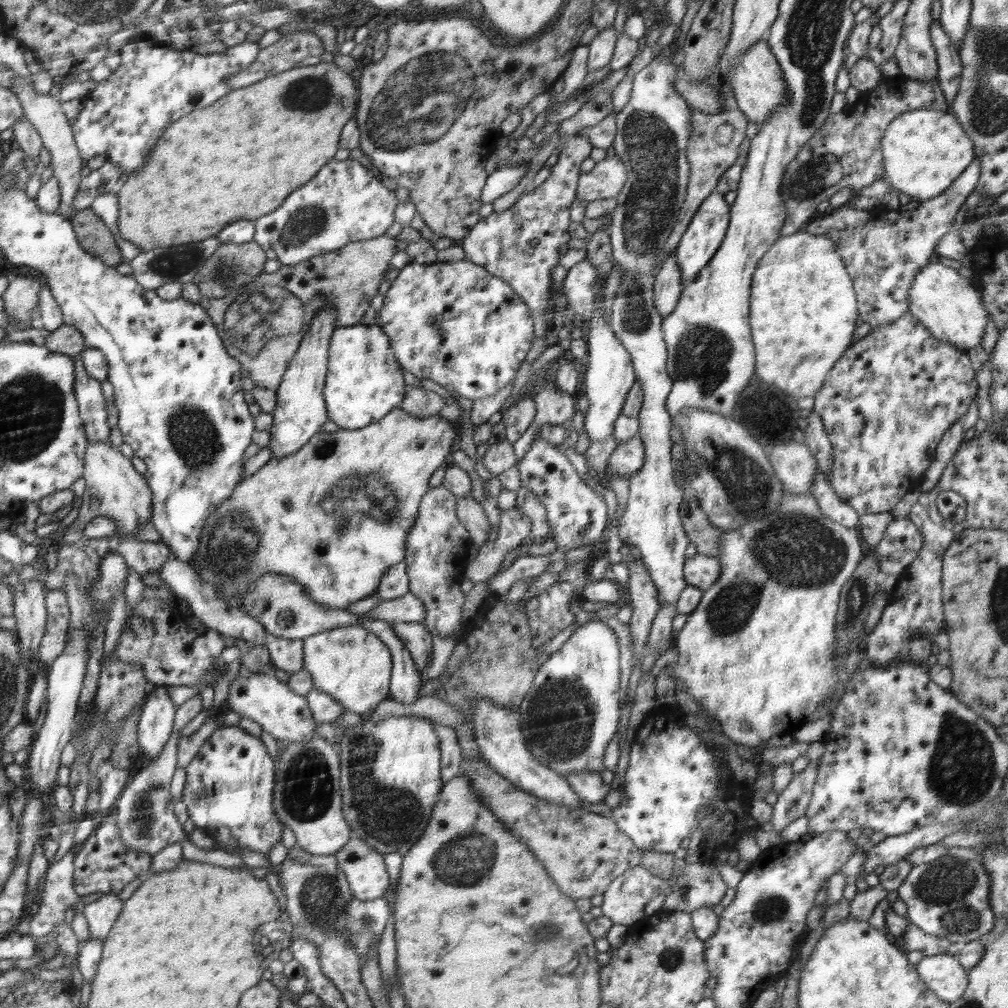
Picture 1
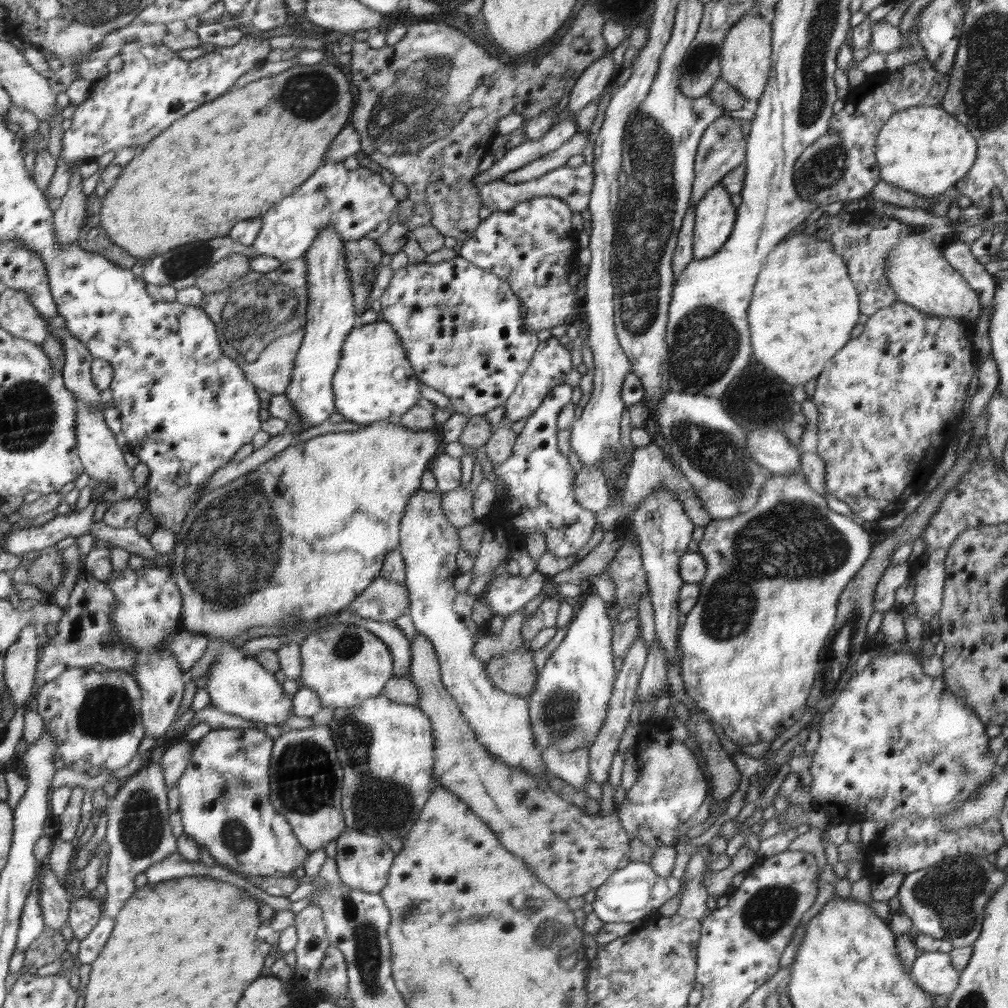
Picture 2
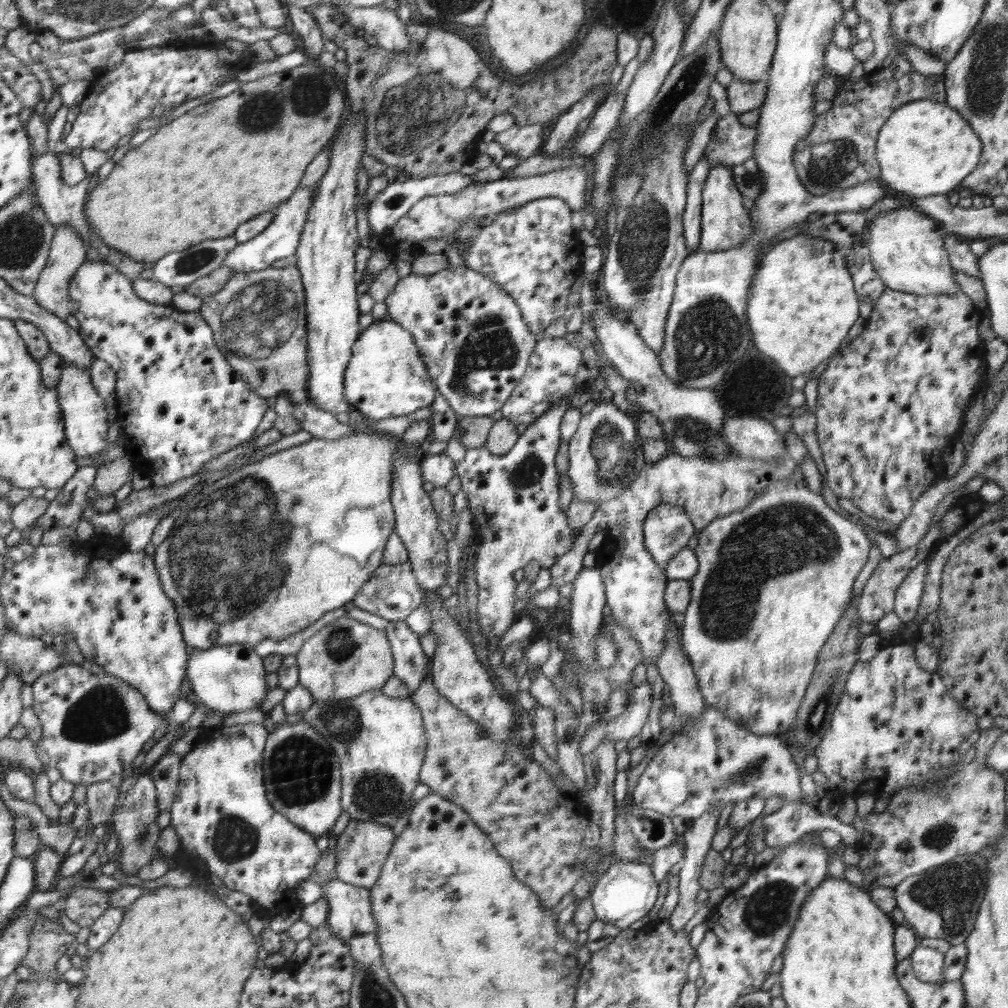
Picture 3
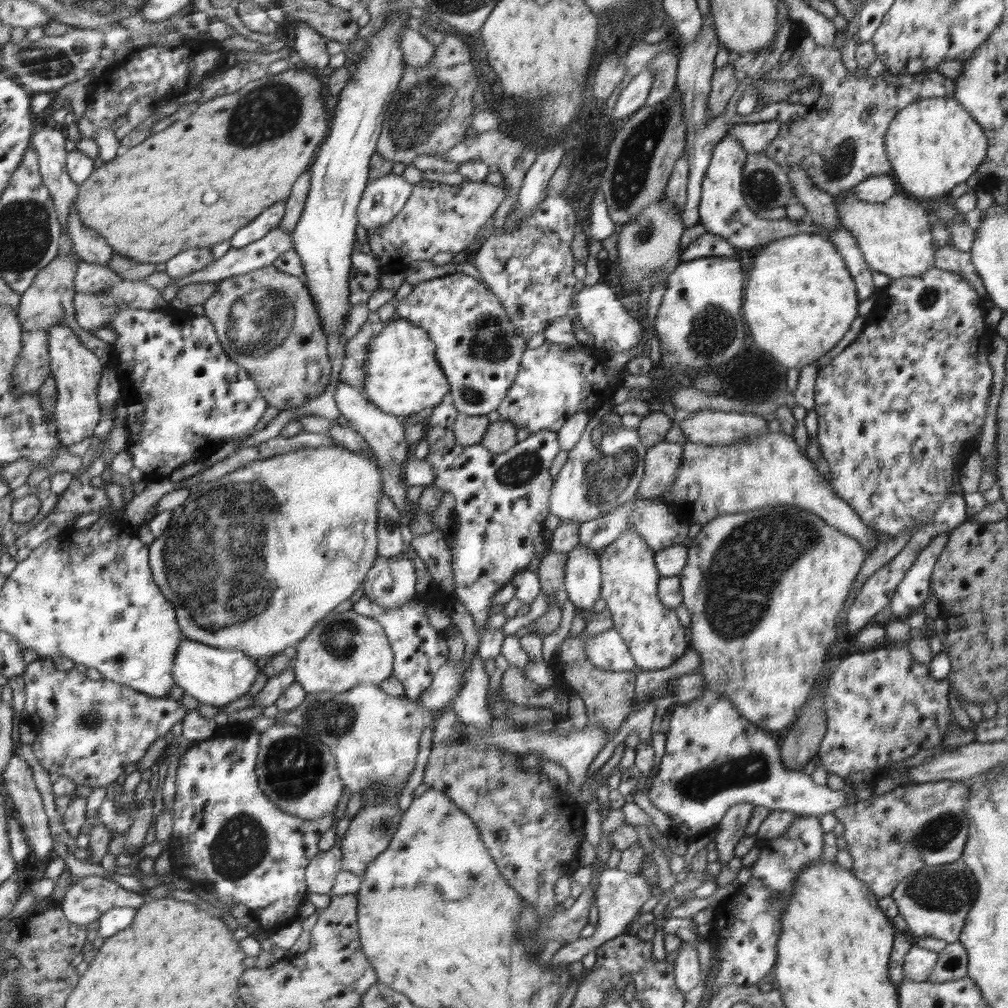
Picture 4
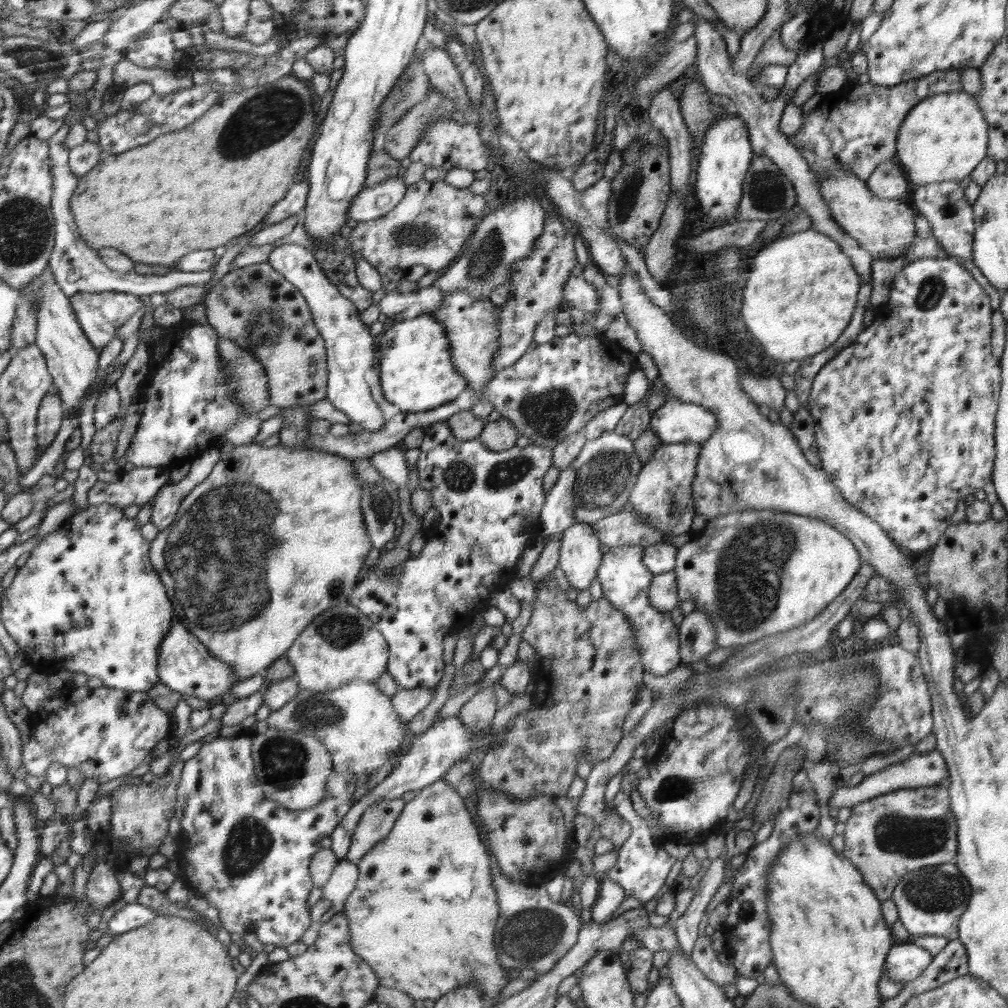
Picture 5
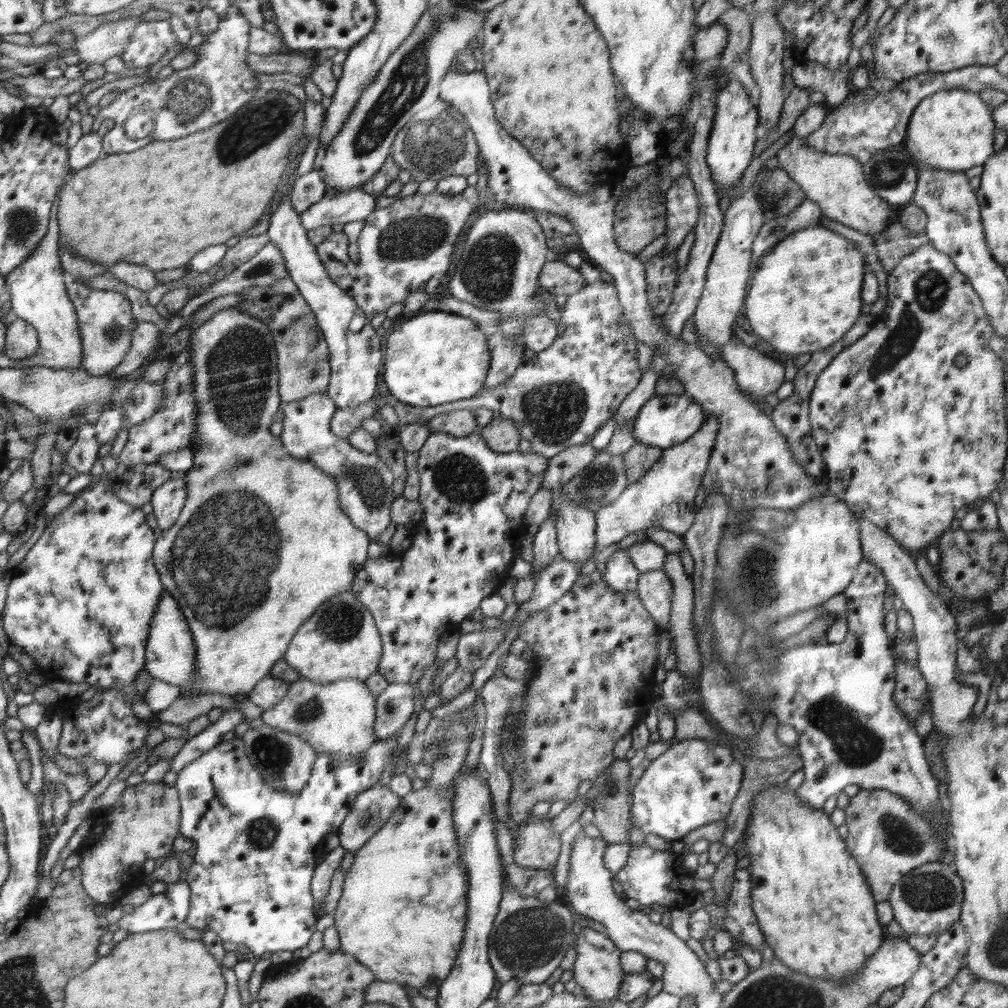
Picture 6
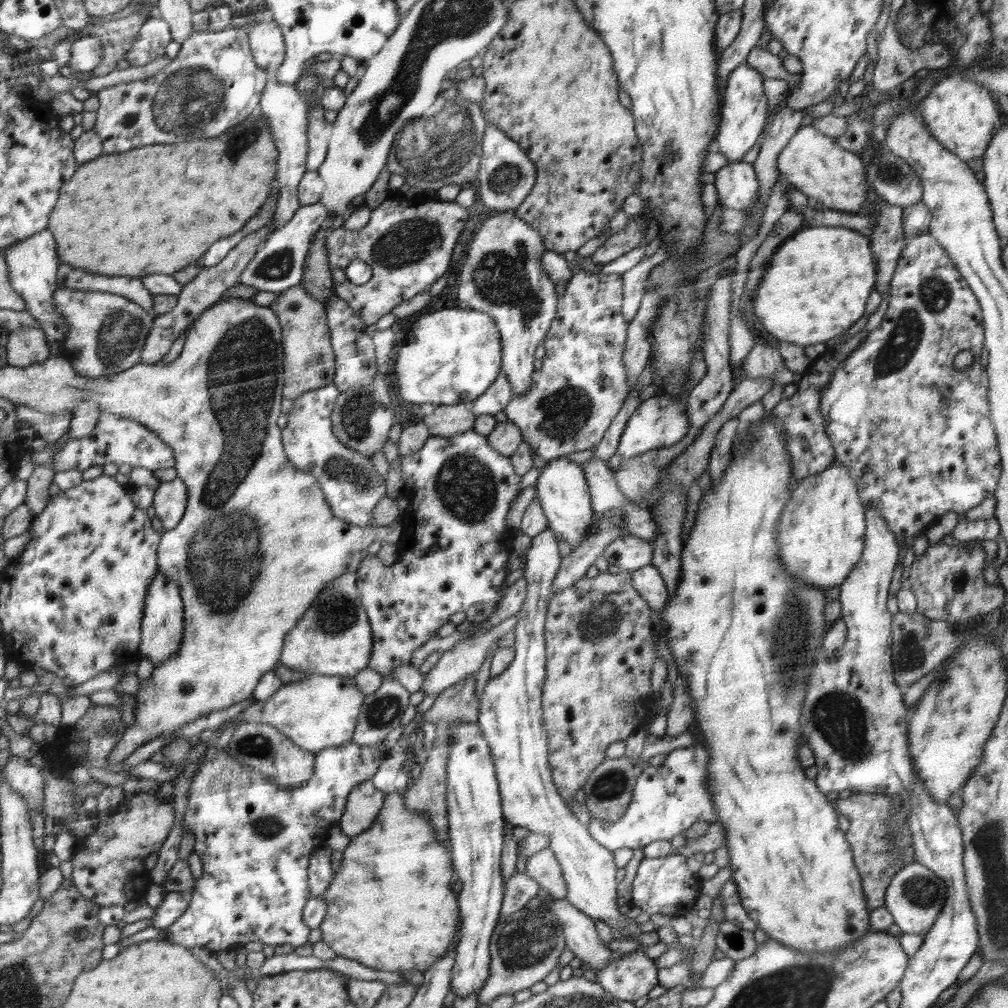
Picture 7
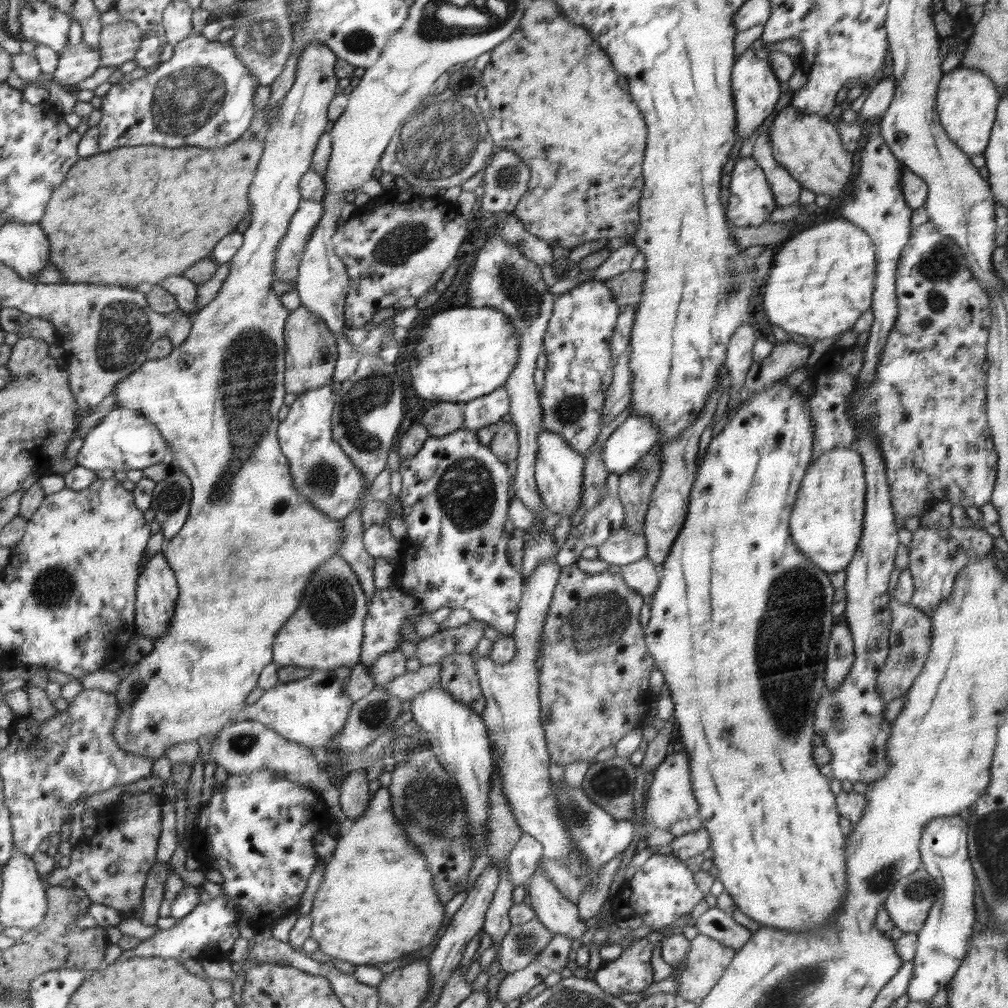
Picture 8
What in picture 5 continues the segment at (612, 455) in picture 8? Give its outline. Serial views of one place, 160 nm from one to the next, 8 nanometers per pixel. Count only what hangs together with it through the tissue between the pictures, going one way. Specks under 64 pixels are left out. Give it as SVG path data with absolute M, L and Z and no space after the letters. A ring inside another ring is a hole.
M668 398L651 414L649 428L663 443L708 440L717 429L718 419L706 407Z

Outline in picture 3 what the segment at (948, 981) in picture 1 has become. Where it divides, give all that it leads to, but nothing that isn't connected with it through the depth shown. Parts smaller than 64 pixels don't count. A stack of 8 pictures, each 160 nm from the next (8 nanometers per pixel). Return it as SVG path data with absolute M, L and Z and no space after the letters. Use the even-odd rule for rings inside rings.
M918 944L910 955L913 973L918 980L933 983L934 985L944 984L946 982L942 974L944 962L943 952Z

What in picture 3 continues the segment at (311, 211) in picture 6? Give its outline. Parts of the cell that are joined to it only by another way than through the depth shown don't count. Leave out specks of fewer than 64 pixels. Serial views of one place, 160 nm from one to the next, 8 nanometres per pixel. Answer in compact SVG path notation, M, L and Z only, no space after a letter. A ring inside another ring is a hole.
M442 173L426 176L424 178L410 177L404 182L399 182L398 179L394 183L386 186L382 193L378 193L378 197L370 203L367 208L367 221L372 234L383 234L390 229L400 218L404 217L413 207L416 202L422 198L435 195L454 194L464 191L466 186L474 183L470 175L462 173Z

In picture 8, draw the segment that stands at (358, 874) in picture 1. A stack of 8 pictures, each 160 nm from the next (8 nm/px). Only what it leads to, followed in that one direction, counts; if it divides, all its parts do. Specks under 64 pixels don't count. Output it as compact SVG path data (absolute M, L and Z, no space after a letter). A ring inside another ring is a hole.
M362 768L350 770L350 773L343 780L340 790L340 806L342 812L346 815L347 822L350 823L361 818L366 813L368 802L370 802L366 770Z

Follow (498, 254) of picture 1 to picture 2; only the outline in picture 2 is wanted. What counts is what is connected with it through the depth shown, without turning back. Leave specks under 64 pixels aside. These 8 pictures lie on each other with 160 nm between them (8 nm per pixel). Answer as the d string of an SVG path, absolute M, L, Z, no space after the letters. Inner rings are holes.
M534 196L530 200L524 200L510 212L493 212L486 220L481 222L472 238L457 247L458 255L471 264L477 265L509 281L513 291L522 300L525 309L525 326L529 331L540 332L564 325L566 316L570 314L574 306L574 290L568 284L566 264L572 264L570 258L574 254L574 228L572 228L572 209L566 201L554 196Z

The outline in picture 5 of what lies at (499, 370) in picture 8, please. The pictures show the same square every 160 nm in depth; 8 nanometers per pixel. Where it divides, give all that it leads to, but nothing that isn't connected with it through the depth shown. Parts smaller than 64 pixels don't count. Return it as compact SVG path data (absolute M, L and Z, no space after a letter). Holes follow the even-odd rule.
M424 313L417 318L400 321L389 330L385 330L379 335L379 354L381 357L378 360L378 368L382 394L398 406L401 412L422 412L440 407L441 404L456 399L468 388L467 380L453 367L446 331L432 314Z

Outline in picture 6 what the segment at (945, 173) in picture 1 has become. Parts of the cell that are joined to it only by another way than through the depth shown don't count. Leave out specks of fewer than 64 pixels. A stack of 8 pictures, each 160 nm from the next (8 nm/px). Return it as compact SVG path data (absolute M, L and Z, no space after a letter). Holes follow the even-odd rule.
M954 88L936 92L918 103L908 122L905 144L902 145L917 168L925 164L939 170L966 171L984 165L993 154L995 133L992 110L979 93Z

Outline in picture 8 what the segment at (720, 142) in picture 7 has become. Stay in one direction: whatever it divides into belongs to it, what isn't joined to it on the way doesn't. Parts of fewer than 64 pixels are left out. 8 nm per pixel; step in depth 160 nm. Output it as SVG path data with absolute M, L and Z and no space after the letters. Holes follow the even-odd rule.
M754 44L749 47L740 58L736 59L731 76L731 89L734 95L734 108L737 112L737 127L735 136L738 138L750 139L750 136L757 134L760 125L768 118L771 118L777 111L776 102L782 96L783 84L776 78L771 69L769 60L755 48Z

